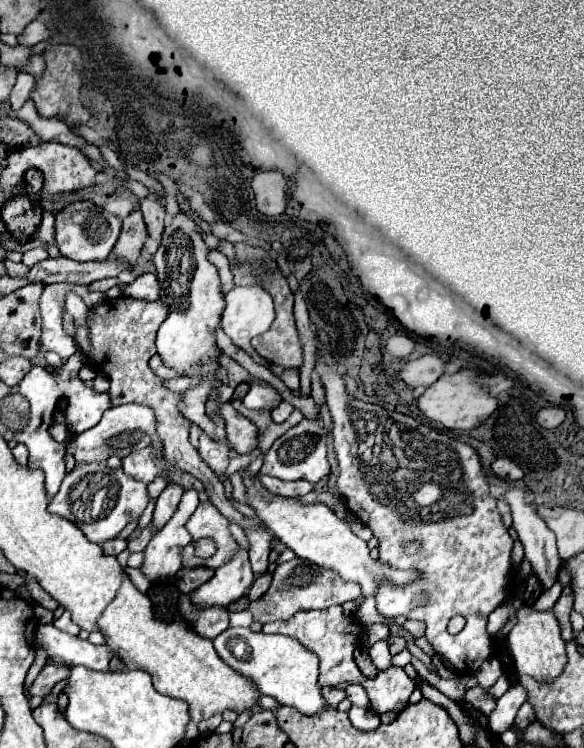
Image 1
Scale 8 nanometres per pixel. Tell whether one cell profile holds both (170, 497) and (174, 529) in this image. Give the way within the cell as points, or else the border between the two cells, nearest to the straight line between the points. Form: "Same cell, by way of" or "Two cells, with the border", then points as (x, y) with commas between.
Two cells, with the border (154, 535), (161, 528), (165, 527), (170, 517), (175, 515), (184, 491)

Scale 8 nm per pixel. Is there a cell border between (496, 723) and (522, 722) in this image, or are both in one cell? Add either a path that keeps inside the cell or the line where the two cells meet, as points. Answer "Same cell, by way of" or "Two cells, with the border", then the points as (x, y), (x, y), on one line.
Two cells, with the border (514, 725), (514, 721), (517, 712), (519, 711), (519, 708), (527, 701)

